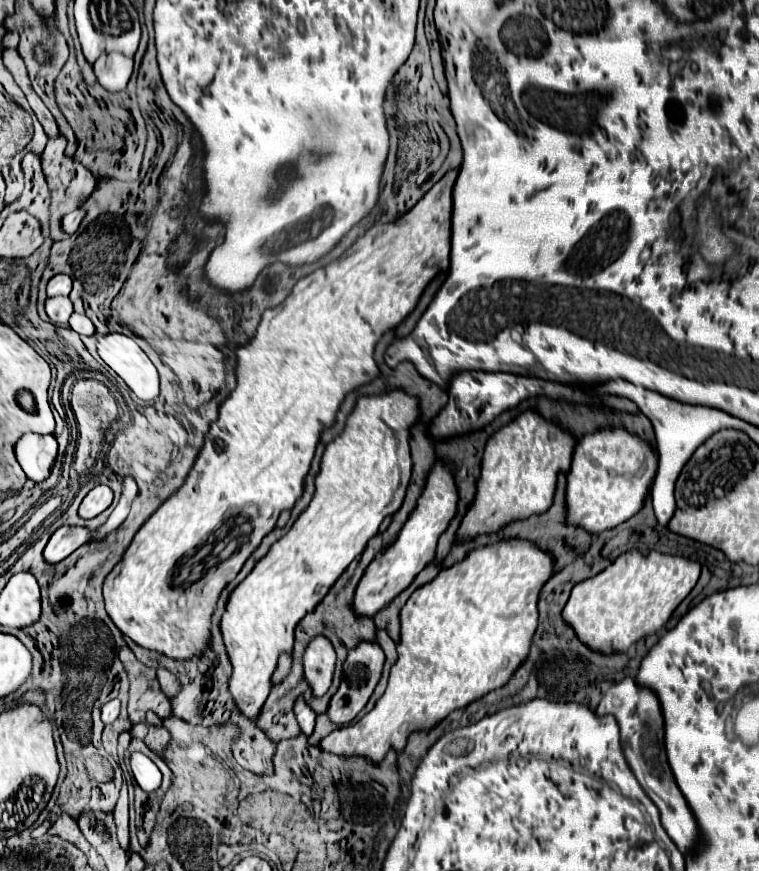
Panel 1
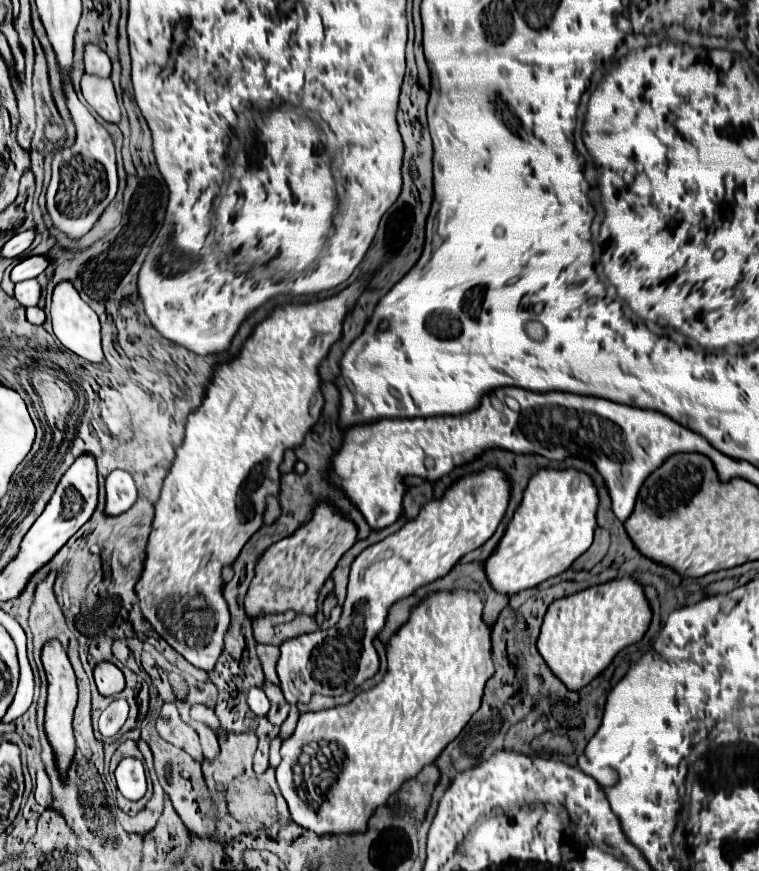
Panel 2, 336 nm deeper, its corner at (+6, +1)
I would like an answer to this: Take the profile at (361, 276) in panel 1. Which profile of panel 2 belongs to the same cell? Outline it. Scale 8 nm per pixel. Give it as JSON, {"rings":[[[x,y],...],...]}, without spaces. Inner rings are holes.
{"rings":[[[363,276],[343,292],[319,302],[275,308],[271,316],[257,324],[241,354],[235,360],[217,366],[203,404],[187,418],[185,440],[177,448],[175,462],[163,482],[161,498],[155,506],[145,570],[135,590],[141,600],[143,616],[151,626],[185,660],[205,672],[215,668],[231,622],[229,606],[223,598],[221,568],[233,564],[245,542],[263,526],[265,496],[279,492],[279,464],[283,452],[303,444],[307,428],[315,424],[315,416],[319,416],[319,408],[323,408],[317,366],[325,360],[329,346],[341,338],[343,318],[365,290],[367,280],[369,276]]]}

